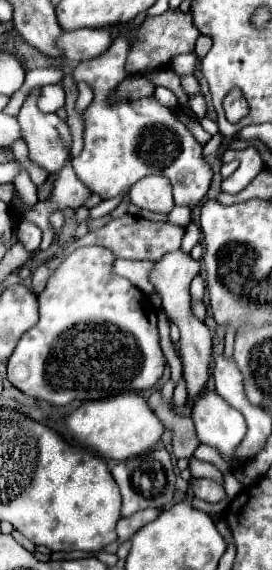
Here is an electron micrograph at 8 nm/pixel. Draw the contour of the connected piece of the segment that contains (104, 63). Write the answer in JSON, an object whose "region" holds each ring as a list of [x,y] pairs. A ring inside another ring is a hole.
{"region":[[[116,37],[112,47],[94,61],[82,61],[74,69],[76,81],[86,81],[94,89],[94,101],[88,105],[84,117],[84,151],[72,159],[76,175],[98,193],[102,199],[126,195],[128,189],[148,175],[164,175],[174,189],[174,203],[184,207],[198,207],[210,189],[214,175],[212,165],[202,155],[202,145],[188,133],[188,129],[176,121],[166,107],[156,103],[154,97],[142,97],[136,101],[108,103],[108,95],[120,81],[126,79],[124,63],[130,53],[130,41]]]}

